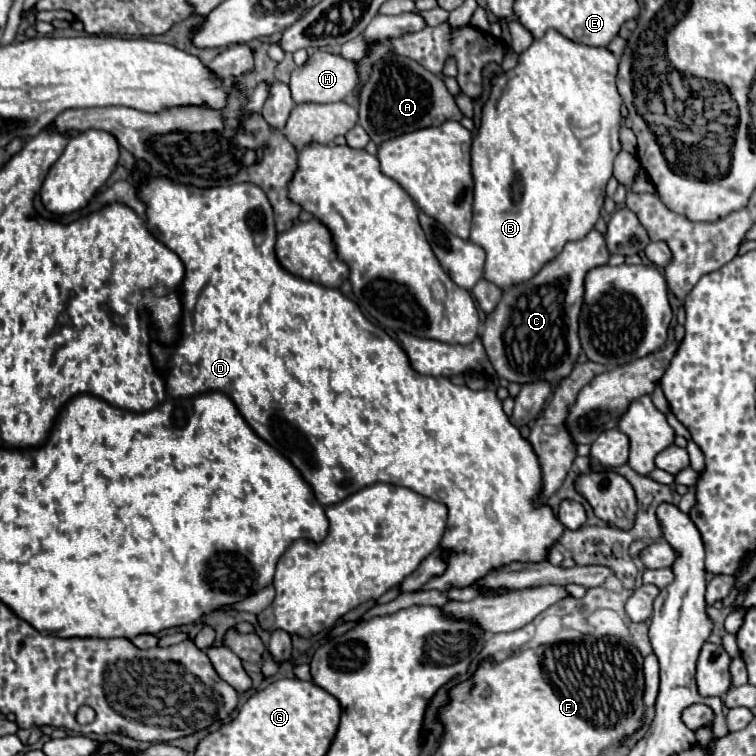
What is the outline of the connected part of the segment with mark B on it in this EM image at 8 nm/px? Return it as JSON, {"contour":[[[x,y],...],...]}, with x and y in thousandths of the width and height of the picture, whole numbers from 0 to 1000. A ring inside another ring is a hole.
{"contour":[[[725,40],[720,50],[696,63],[685,87],[651,101],[648,127],[638,140],[635,167],[624,183],[627,291],[622,317],[643,331],[640,368],[661,381],[701,370],[725,344],[735,341],[757,317],[770,317],[791,294],[802,243],[820,190],[823,130],[815,116],[817,77],[802,63],[783,63]],[[788,164],[788,177],[767,177],[767,169]]]}

